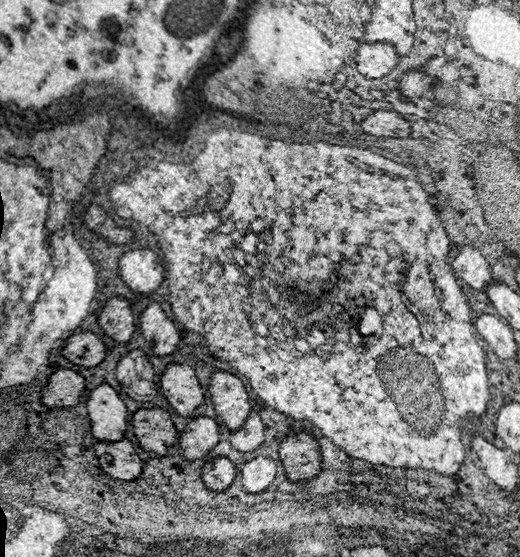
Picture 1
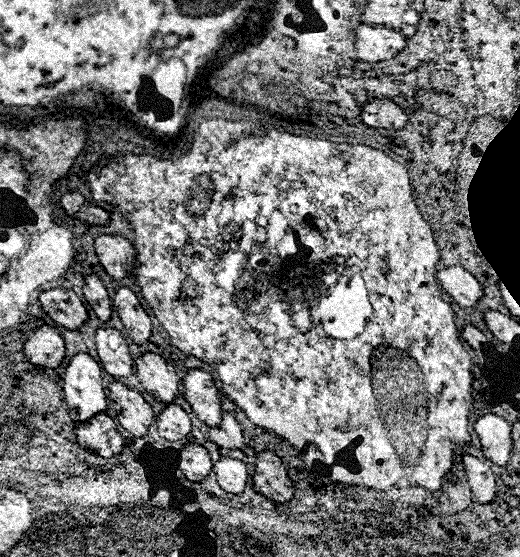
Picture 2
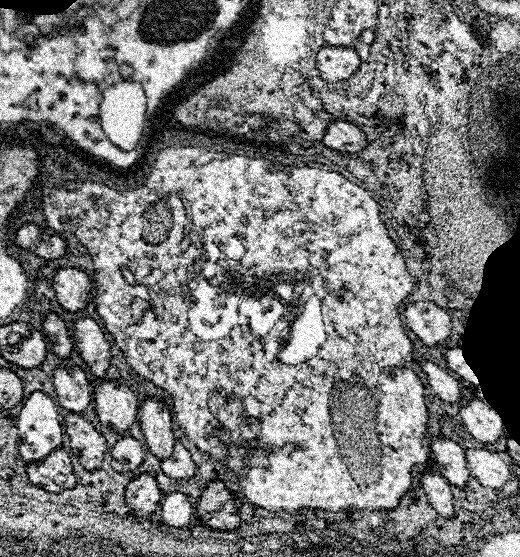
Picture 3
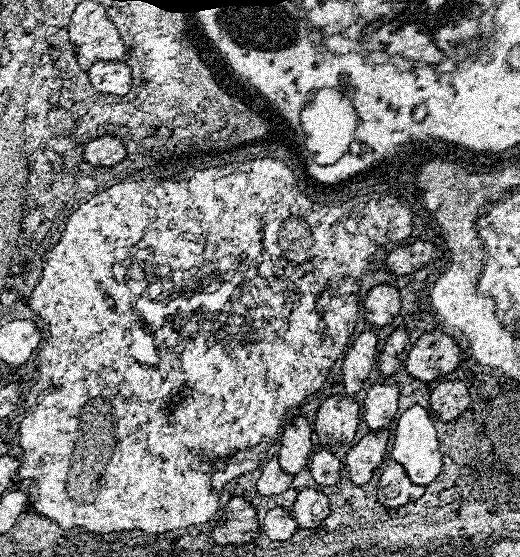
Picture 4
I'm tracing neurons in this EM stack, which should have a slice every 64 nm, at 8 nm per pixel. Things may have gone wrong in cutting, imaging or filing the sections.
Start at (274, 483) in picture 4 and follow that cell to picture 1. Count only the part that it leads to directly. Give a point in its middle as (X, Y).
(248, 440)

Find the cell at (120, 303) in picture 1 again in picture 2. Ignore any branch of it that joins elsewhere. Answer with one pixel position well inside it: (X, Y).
(95, 290)

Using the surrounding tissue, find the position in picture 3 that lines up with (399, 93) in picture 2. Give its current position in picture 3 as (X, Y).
(354, 112)

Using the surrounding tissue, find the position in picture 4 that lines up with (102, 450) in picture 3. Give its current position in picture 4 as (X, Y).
(351, 460)

